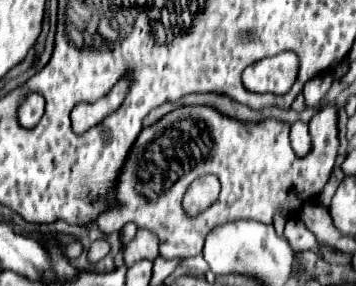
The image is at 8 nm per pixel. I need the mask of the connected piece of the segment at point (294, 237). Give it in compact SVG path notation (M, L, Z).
M289 219L285 225L285 239L295 251L313 251L319 255L315 235L299 219Z

